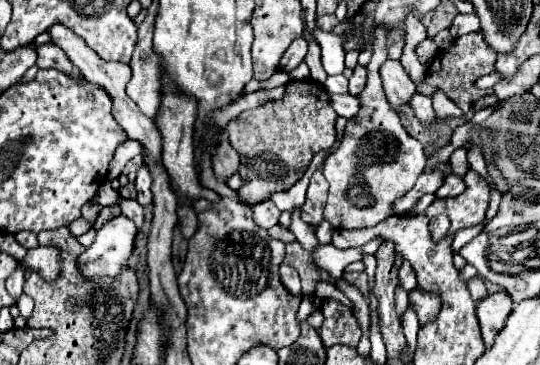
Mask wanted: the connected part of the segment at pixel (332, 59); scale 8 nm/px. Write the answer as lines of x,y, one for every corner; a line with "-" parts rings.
347,22
339,24
335,32
315,28
315,39
321,48
321,64
327,74
341,74
345,68
345,34
349,34

